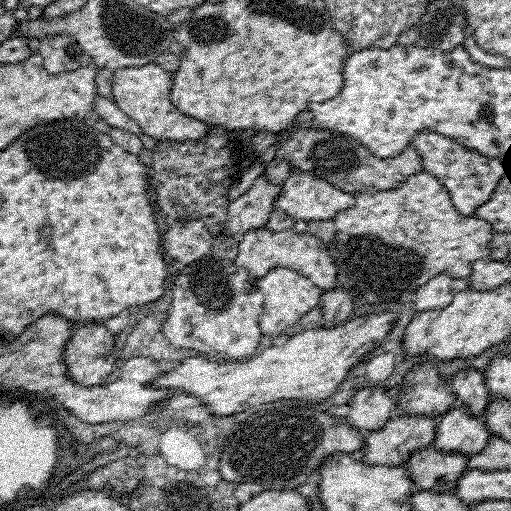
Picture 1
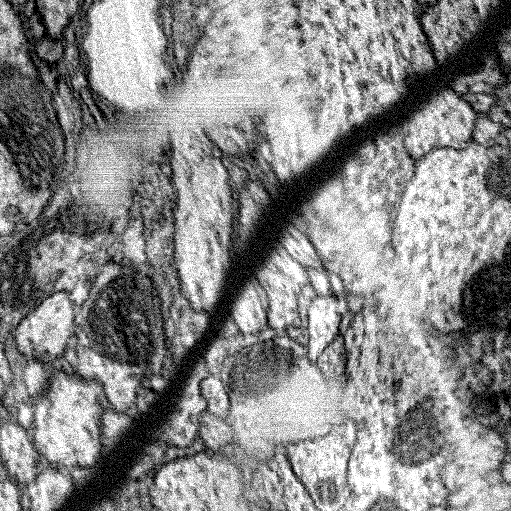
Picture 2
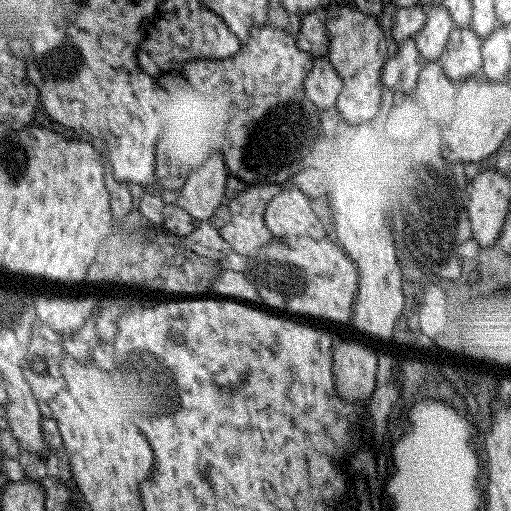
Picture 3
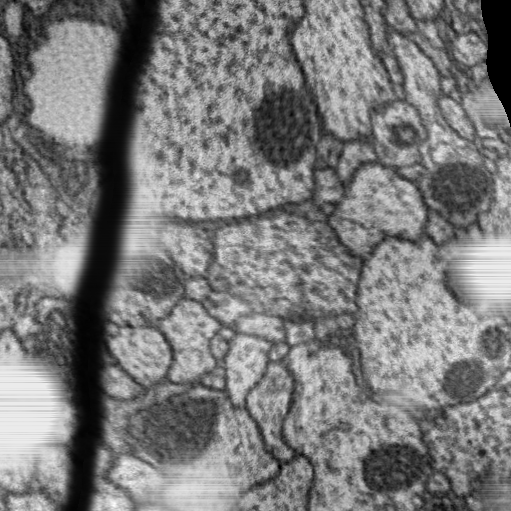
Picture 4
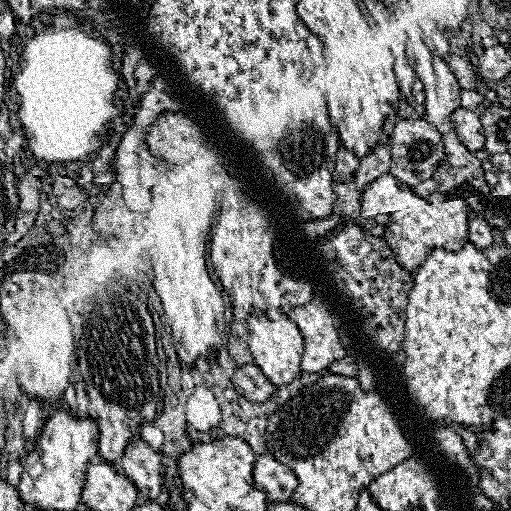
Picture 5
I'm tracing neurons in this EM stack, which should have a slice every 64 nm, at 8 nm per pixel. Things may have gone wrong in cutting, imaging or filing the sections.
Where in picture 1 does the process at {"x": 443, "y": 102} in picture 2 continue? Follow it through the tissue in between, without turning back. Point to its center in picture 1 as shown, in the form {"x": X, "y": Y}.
{"x": 142, "y": 94}

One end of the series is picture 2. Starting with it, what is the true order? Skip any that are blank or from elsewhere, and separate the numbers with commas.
2, 5, 4, 3, 1

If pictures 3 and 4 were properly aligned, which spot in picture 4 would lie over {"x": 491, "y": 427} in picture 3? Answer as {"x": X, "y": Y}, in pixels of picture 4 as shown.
{"x": 11, "y": 125}

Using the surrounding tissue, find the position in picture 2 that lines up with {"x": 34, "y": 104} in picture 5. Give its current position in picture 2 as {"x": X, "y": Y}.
{"x": 98, "y": 43}

